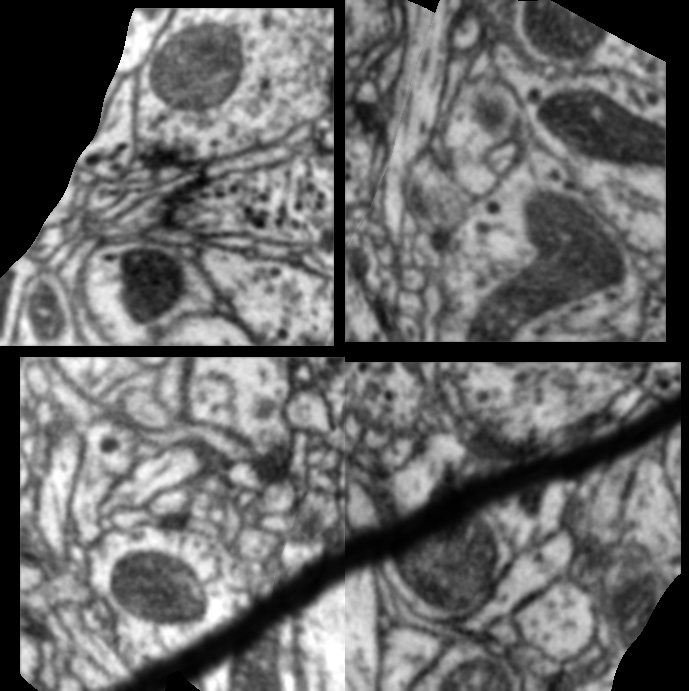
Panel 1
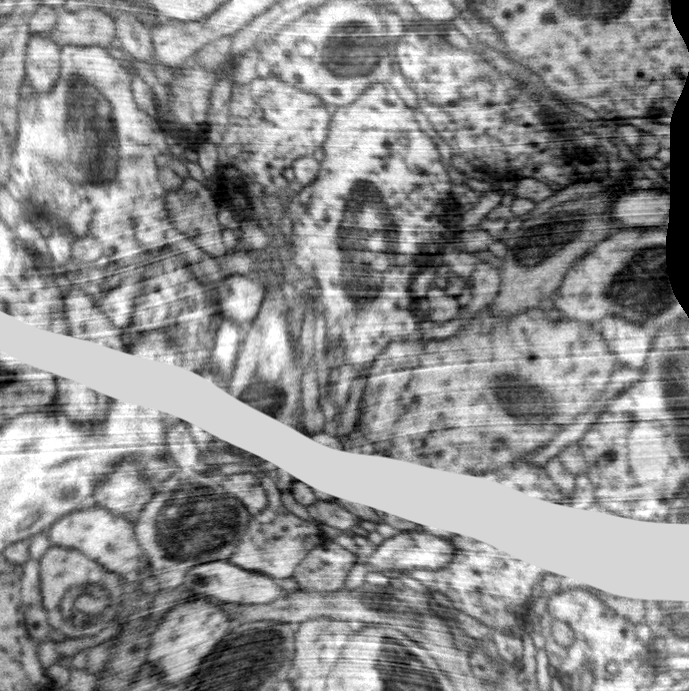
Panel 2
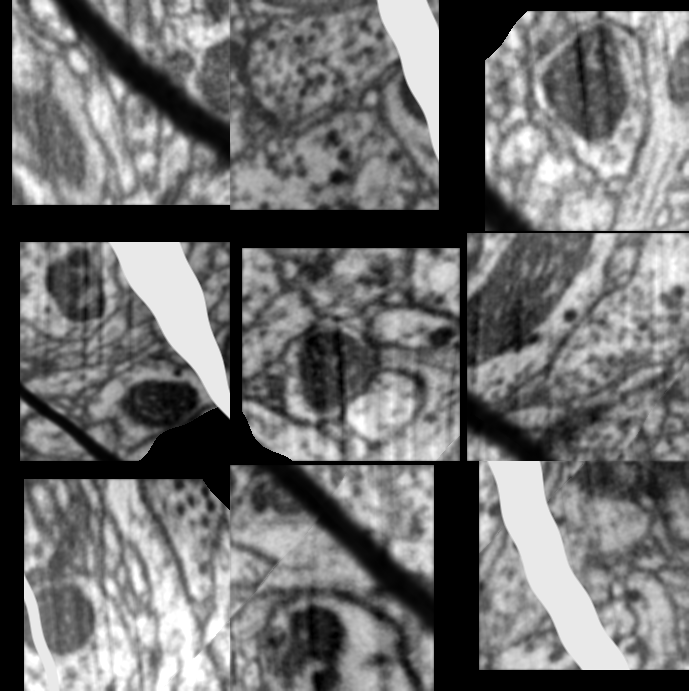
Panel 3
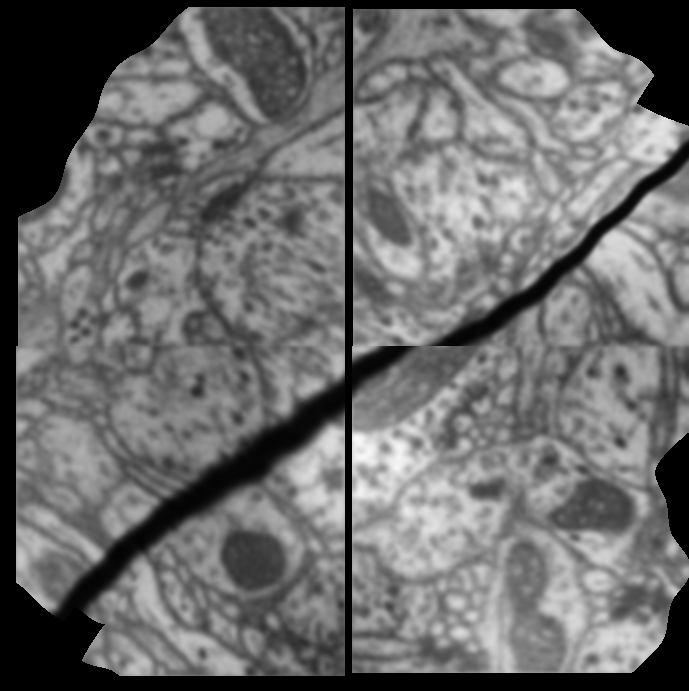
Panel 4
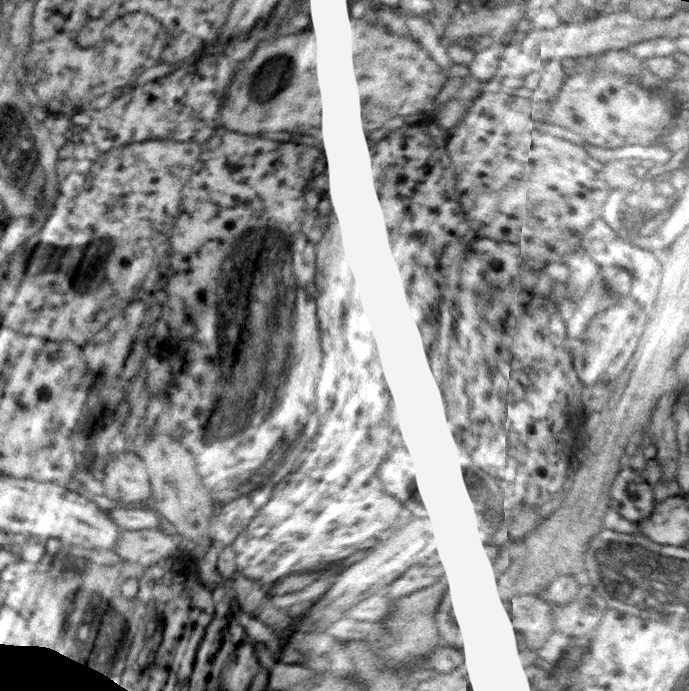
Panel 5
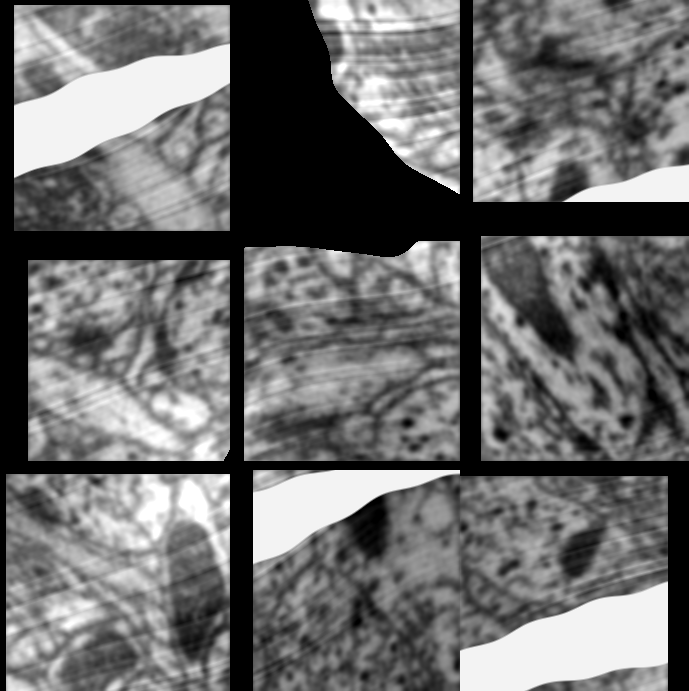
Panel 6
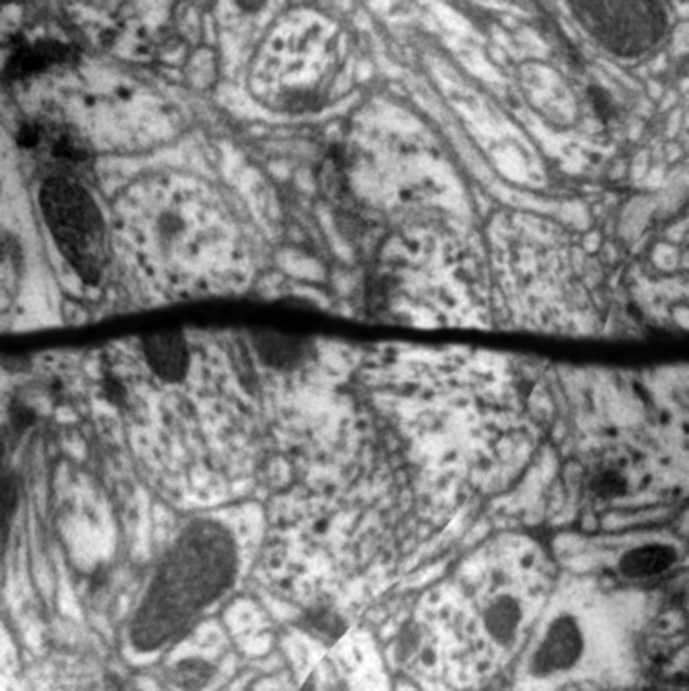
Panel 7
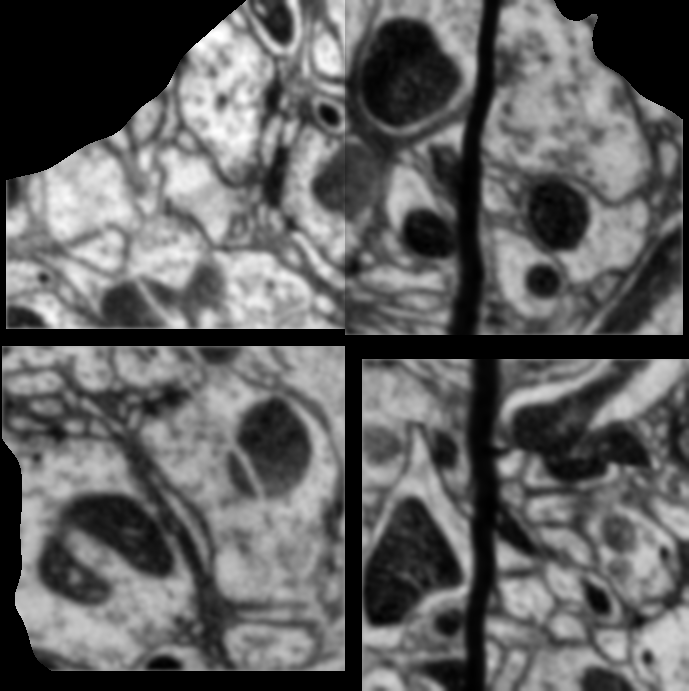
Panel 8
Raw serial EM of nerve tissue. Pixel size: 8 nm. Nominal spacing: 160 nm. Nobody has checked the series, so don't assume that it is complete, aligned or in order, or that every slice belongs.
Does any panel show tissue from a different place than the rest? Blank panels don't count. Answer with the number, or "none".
8

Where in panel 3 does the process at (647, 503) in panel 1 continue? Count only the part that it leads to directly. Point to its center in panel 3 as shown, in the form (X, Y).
(257, 347)

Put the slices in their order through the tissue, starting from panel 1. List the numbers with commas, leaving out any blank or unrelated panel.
1, 2, 3, 4, 5, 6, 7

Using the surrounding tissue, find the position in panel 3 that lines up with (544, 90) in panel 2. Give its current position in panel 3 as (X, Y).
(308, 2)

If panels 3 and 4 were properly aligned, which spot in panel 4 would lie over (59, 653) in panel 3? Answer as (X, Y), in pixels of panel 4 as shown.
(235, 525)

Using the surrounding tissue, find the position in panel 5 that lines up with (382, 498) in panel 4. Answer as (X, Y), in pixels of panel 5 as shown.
(187, 185)

